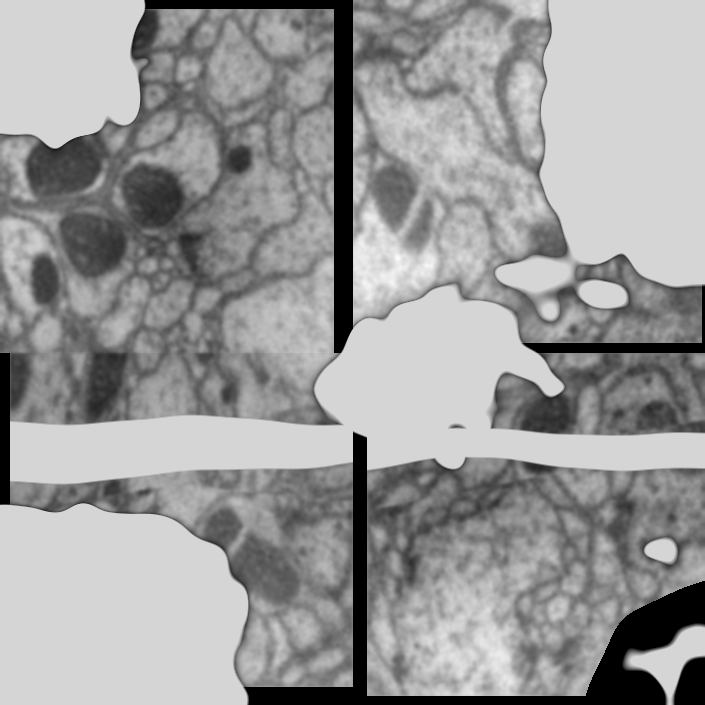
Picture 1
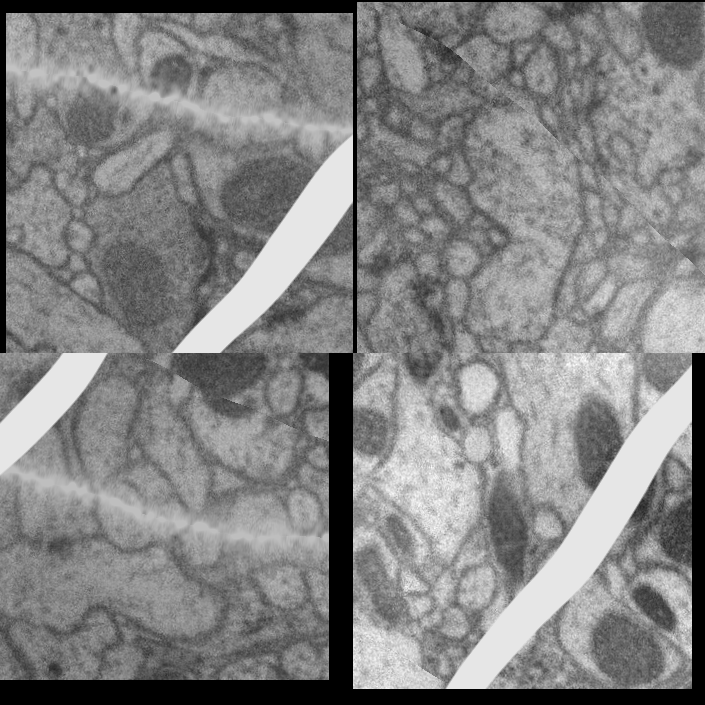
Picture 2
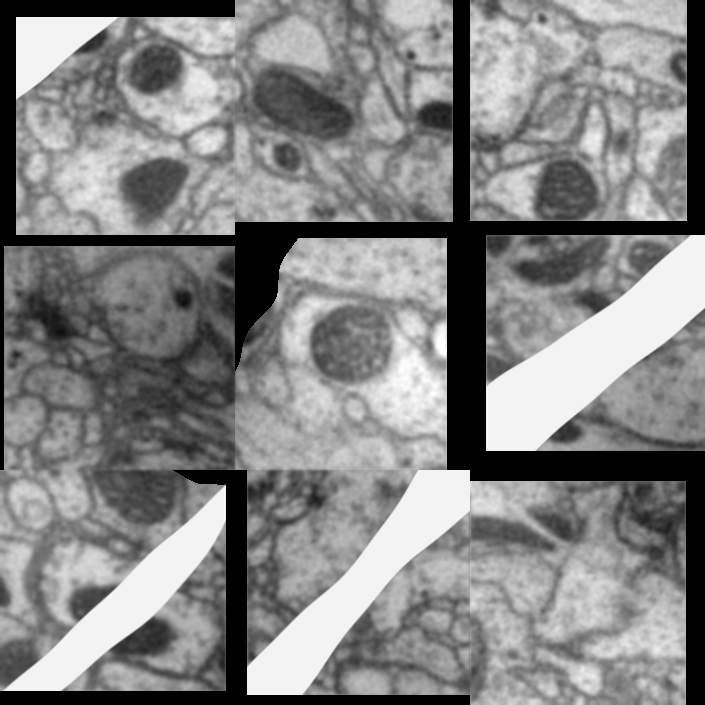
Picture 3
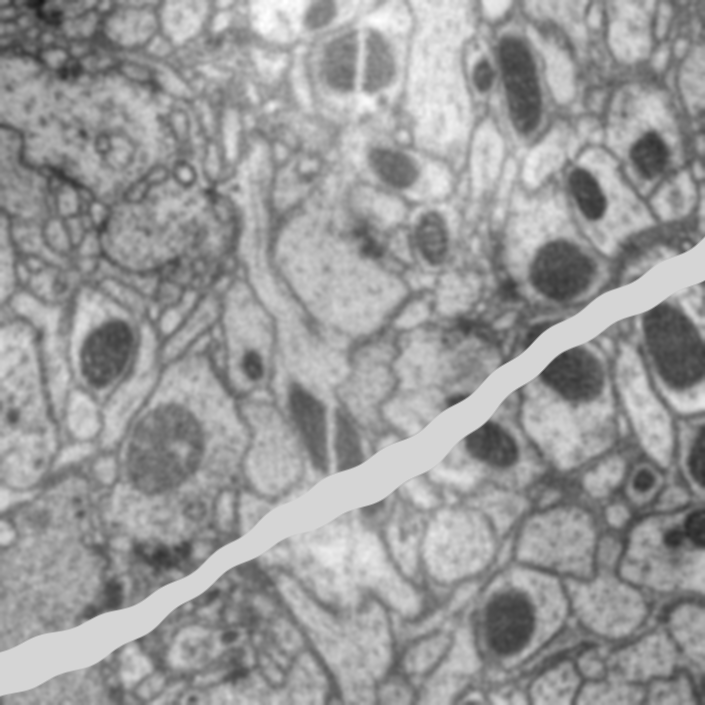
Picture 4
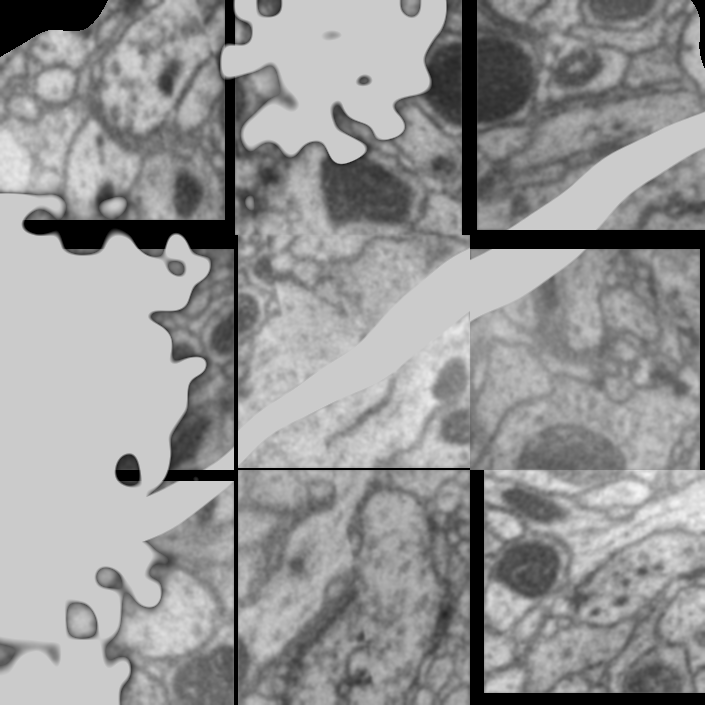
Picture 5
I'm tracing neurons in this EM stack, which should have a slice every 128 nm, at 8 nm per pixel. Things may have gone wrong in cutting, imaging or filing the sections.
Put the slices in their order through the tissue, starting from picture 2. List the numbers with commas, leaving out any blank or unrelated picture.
2, 1, 4, 3, 5

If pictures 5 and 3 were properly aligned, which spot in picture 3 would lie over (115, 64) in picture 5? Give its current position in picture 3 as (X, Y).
(76, 550)

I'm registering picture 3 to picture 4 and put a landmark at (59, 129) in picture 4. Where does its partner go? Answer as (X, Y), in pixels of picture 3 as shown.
(357, 545)

